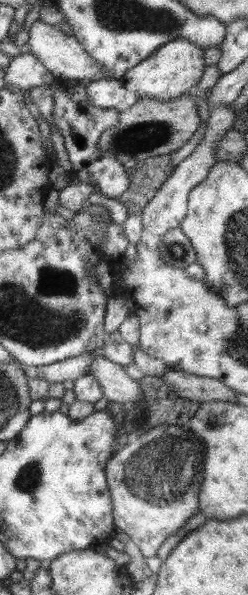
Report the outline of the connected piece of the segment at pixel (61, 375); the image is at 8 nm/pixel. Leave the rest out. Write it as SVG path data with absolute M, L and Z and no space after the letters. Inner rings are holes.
M96 352L80 354L79 356L66 358L44 366L35 366L36 375L47 383L61 383L64 380L76 380L80 376L86 375L88 364L93 361Z

